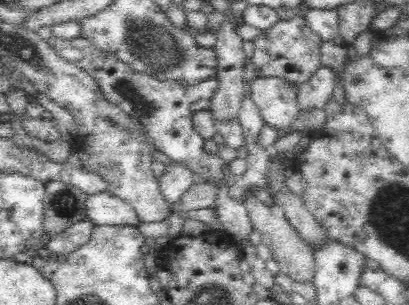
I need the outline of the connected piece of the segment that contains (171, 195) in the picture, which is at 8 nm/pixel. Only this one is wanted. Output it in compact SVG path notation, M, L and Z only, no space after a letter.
M172 162L165 166L164 174L159 178L161 195L171 208L178 206L182 196L193 184L190 172L180 162Z

